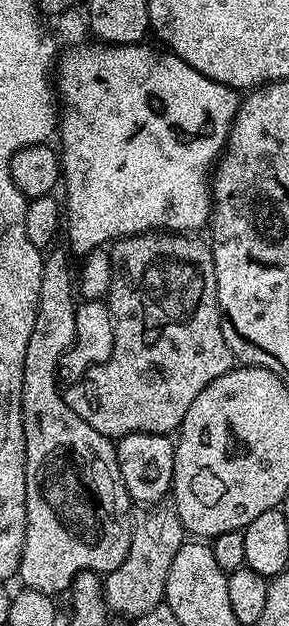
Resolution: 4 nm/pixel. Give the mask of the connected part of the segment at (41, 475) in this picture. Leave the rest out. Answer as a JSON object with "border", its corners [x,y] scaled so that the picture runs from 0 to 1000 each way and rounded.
{"border":[[[183,396],[152,407],[142,422],[142,452],[135,454],[135,492],[121,498],[121,524],[107,524],[107,543],[93,543],[93,569],[80,575],[80,626],[73,628],[73,669],[80,671],[80,690],[87,692],[87,861],[80,863],[80,882],[73,898],[59,903],[59,917],[73,923],[69,935],[104,942],[131,942],[173,952],[221,950],[253,935],[260,920],[280,911],[332,911],[374,914],[412,907],[446,880],[446,848],[453,845],[450,823],[433,823],[453,810],[453,797],[439,780],[426,773],[426,760],[412,754],[405,740],[405,714],[381,701],[360,700],[301,671],[287,671],[235,649],[204,618],[204,580],[211,567],[235,562],[260,543],[260,505],[270,484],[260,476],[260,431],[239,427],[246,406],[235,398],[197,399]]]}

